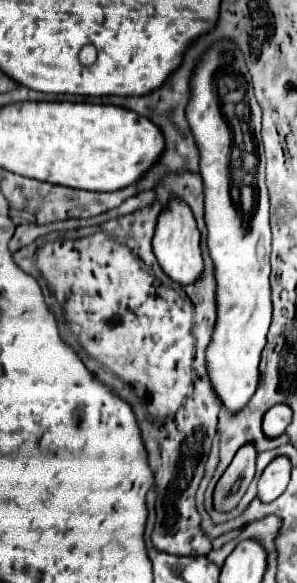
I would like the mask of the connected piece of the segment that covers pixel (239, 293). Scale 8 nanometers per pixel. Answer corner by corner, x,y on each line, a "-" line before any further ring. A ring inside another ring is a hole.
227,39
219,41
211,51
205,53
203,61
195,69
195,73
191,77
191,101
187,105
187,121
191,125
191,131
195,135
199,151
201,151
201,177
203,177
203,185
205,185
205,223
207,223
207,231
209,231
207,243
209,243
211,259
215,263
215,277
217,277
217,325
215,325
211,345
207,347
209,377
211,377
211,383
217,391
219,401
225,403
233,413
237,413
243,405
247,405
247,401
255,393
257,379
259,379
259,369
257,369
259,357
261,357
261,351
265,347
265,337
267,337
267,329
271,323
271,291
269,291
271,229
269,229
269,197
267,197
267,185
265,185
265,159
263,159
263,149
261,149
261,109
259,109
259,103
255,101
255,95
253,95
253,85
251,85
251,77
249,77
243,53
231,41
227,41

